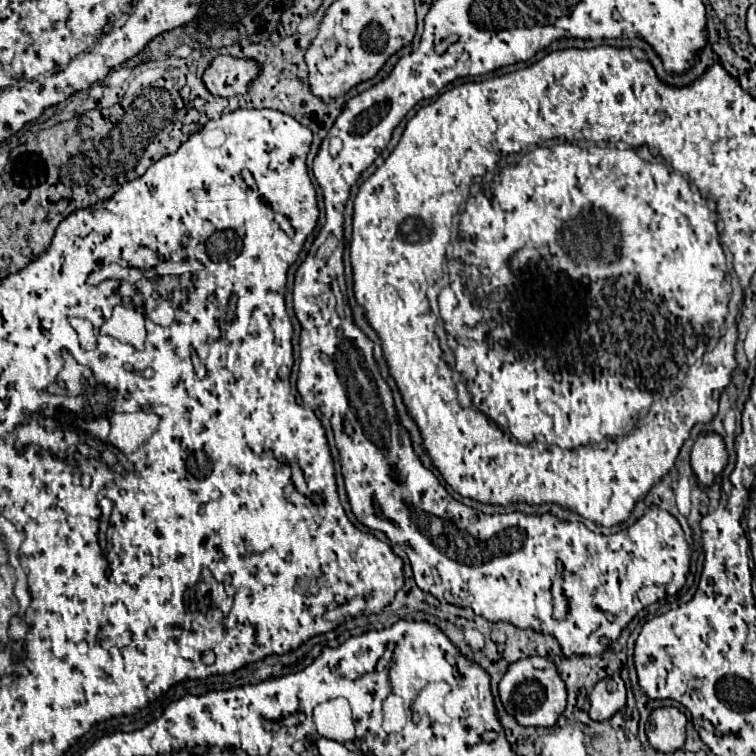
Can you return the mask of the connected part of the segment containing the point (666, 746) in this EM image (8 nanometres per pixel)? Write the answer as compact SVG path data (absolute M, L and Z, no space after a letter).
M660 707L650 715L646 735L656 751L674 753L686 741L686 715L678 707Z

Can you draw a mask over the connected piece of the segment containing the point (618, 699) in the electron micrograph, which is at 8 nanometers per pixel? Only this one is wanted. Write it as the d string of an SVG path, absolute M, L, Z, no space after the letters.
M602 679L596 683L592 695L590 695L590 719L594 721L606 721L626 705L626 687L624 681L618 679L616 687L610 691L608 679Z

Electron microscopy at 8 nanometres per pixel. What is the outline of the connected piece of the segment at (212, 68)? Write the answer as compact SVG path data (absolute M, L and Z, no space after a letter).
M218 55L212 59L212 63L204 71L204 85L214 97L234 97L234 95L246 95L248 85L256 79L256 61L248 61L246 57L232 57L232 55Z

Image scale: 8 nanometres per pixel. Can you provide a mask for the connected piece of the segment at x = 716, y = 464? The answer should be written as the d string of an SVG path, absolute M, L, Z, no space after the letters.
M700 435L692 447L692 471L700 487L710 487L714 479L724 471L728 453L720 435Z

